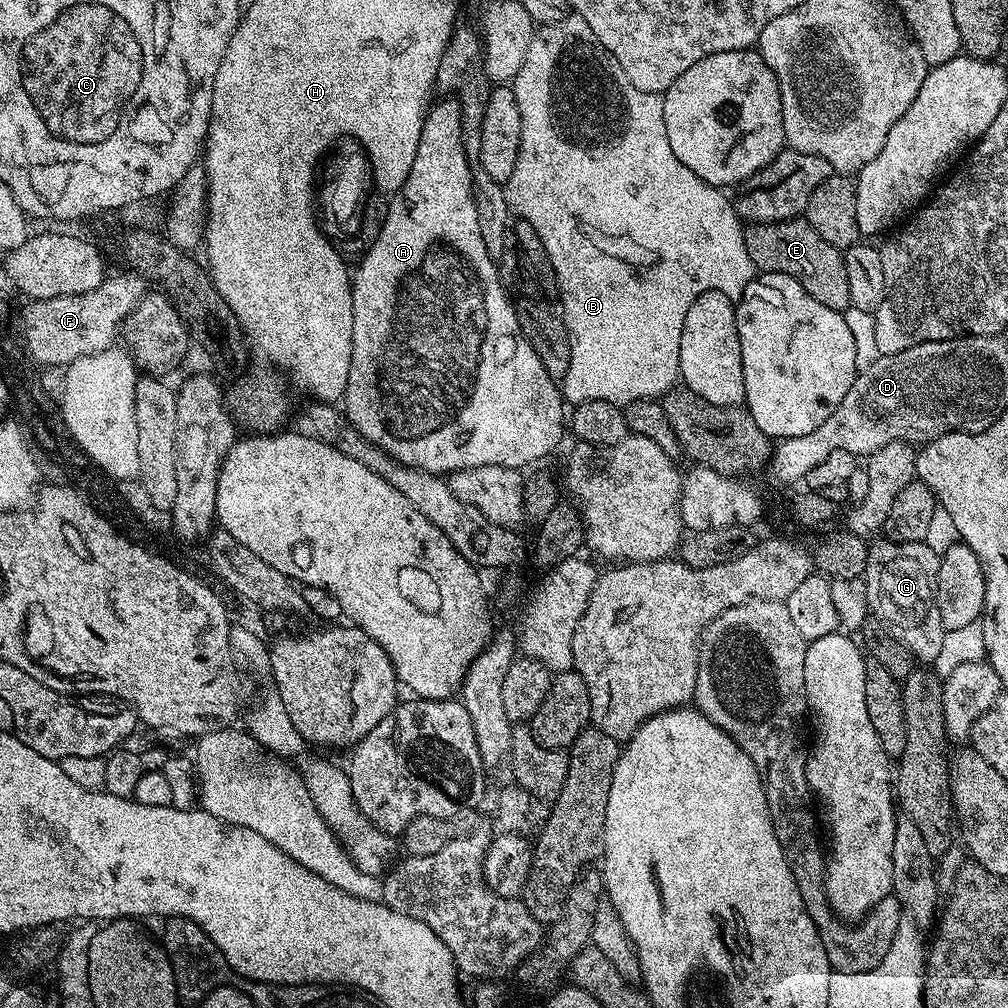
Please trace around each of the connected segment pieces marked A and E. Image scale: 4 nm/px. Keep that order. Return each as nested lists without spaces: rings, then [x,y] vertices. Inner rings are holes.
[[[444,98],[448,100],[437,99],[431,105],[424,119],[424,129],[422,130],[422,138],[418,142],[418,154],[414,154],[414,166],[410,166],[410,174],[406,178],[406,182],[397,192],[389,199],[389,213],[386,214],[386,220],[382,224],[381,233],[378,234],[374,243],[366,248],[365,256],[361,258],[360,265],[354,268],[352,281],[352,301],[354,302],[354,326],[352,327],[352,357],[350,358],[350,378],[346,382],[346,390],[344,391],[344,399],[342,401],[342,411],[348,420],[352,423],[353,428],[357,428],[370,443],[378,446],[388,456],[393,458],[400,464],[405,464],[411,468],[420,468],[423,472],[434,472],[437,474],[451,474],[458,470],[466,470],[467,468],[477,468],[478,466],[506,466],[507,468],[527,469],[527,464],[536,464],[543,456],[548,456],[560,444],[564,432],[566,436],[566,401],[562,395],[561,389],[558,387],[557,381],[552,379],[550,374],[546,374],[546,366],[542,366],[542,362],[538,362],[538,354],[534,354],[534,346],[530,346],[530,342],[520,333],[518,326],[518,318],[516,317],[516,305],[510,299],[509,293],[506,291],[505,285],[500,279],[500,269],[497,261],[486,250],[486,242],[482,242],[482,230],[478,230],[478,210],[474,206],[474,198],[472,197],[472,167],[468,164],[468,155],[464,149],[462,142],[462,134],[460,133],[460,107],[454,98]]]
[[[797,218],[795,220],[783,220],[782,222],[770,222],[769,224],[753,224],[745,231],[744,241],[746,242],[746,254],[748,255],[751,267],[760,272],[777,272],[778,274],[790,274],[790,278],[794,278],[802,286],[802,290],[806,290],[806,294],[810,294],[810,298],[814,298],[817,302],[822,302],[822,306],[830,306],[830,310],[844,313],[850,307],[852,299],[850,298],[850,285],[846,278],[846,266],[844,265],[843,251],[834,246],[830,246],[830,242],[826,242],[826,238],[818,235],[818,230],[814,230],[809,226],[807,219]]]

